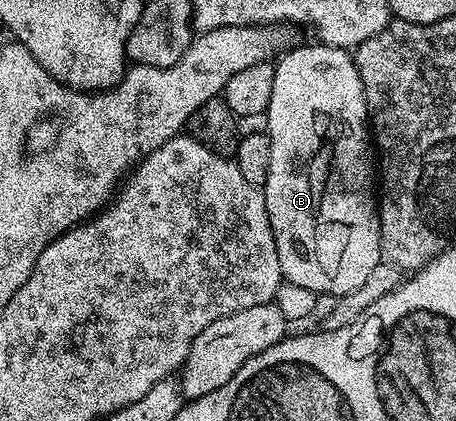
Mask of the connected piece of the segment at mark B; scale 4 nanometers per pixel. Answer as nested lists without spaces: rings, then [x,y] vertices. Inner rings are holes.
[[[313,44],[302,45],[299,49],[287,48],[277,58],[274,65],[272,103],[265,112],[268,136],[272,143],[272,163],[268,167],[268,179],[264,186],[264,192],[268,219],[272,223],[272,235],[276,239],[276,255],[280,255],[283,278],[297,287],[306,287],[316,294],[327,292],[339,298],[356,291],[364,283],[368,283],[368,275],[372,275],[372,271],[376,271],[379,261],[382,260],[380,219],[378,218],[376,196],[376,157],[372,152],[372,130],[366,115],[364,87],[360,83],[360,75],[354,66],[353,56],[347,50],[336,48],[335,45]]]

